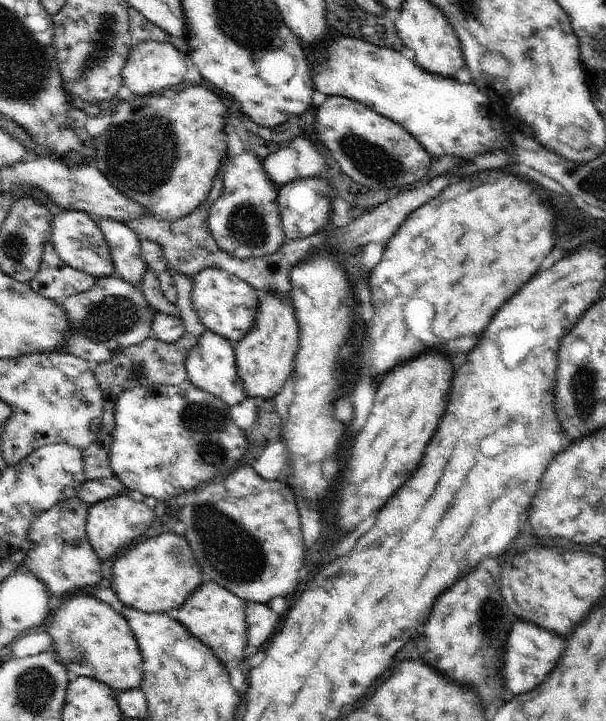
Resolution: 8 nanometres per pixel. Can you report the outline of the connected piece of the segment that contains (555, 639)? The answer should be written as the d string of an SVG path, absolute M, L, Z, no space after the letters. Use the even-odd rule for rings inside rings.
M516 616L506 640L506 652L504 652L504 668L502 668L502 678L506 680L504 686L514 692L514 696L524 694L534 690L540 682L544 682L544 678L554 670L554 666L560 660L560 654L564 652L566 644L560 636L546 632L542 628L538 628L534 622L522 620Z

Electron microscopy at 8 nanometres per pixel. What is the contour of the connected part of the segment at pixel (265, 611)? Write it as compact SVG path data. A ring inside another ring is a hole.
M247 602L245 605L248 645L262 648L264 644L270 642L272 634L278 628L280 618L267 604Z

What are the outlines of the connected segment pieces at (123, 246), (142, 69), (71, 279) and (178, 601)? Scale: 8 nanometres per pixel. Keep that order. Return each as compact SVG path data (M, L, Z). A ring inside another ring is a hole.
M92 218L98 228L104 233L104 238L109 244L109 252L114 262L114 277L126 280L134 288L140 290L142 276L146 272L146 263L140 256L141 239L136 232L122 221L114 218Z
M146 40L146 42L136 43L130 50L128 60L122 68L122 82L138 97L156 95L164 90L169 92L169 88L184 82L187 69L186 53L178 50L170 41Z
M51 242L44 246L38 274L27 282L36 292L50 300L62 300L87 291L97 278L68 266Z
M174 531L135 543L113 563L109 584L118 592L118 599L123 605L148 613L168 613L180 608L206 580L186 538Z

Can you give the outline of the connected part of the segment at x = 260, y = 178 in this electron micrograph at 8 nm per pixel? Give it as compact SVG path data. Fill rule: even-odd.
M227 150L224 161L223 191L208 215L210 234L222 252L238 260L276 254L286 241L277 200L279 187L262 168L261 159L250 150L232 158Z

